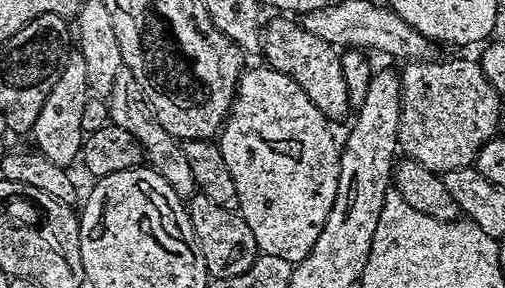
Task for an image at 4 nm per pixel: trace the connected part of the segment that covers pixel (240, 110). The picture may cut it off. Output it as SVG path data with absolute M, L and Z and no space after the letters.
M247 67L238 79L234 105L230 107L230 114L220 133L220 147L236 186L237 211L248 230L252 230L259 253L284 258L295 266L315 246L336 201L340 179L340 144L338 140L334 141L330 133L331 125L322 111L308 98L308 94L304 94L304 90L300 90L296 82L292 82L292 78L272 67L261 67Z

